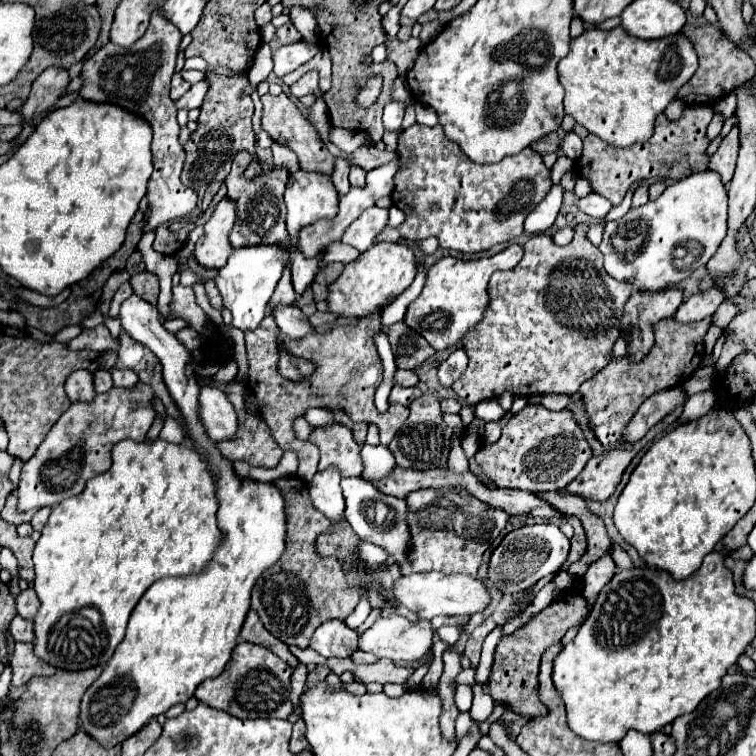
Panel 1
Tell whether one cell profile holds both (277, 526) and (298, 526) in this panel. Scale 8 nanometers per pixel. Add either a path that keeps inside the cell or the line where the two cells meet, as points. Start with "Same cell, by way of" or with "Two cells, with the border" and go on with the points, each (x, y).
Two cells, with the border (272, 566), (276, 565), (277, 561), (280, 561), (285, 554), (287, 540), (288, 515), (286, 512), (286, 499), (284, 491), (277, 487)

